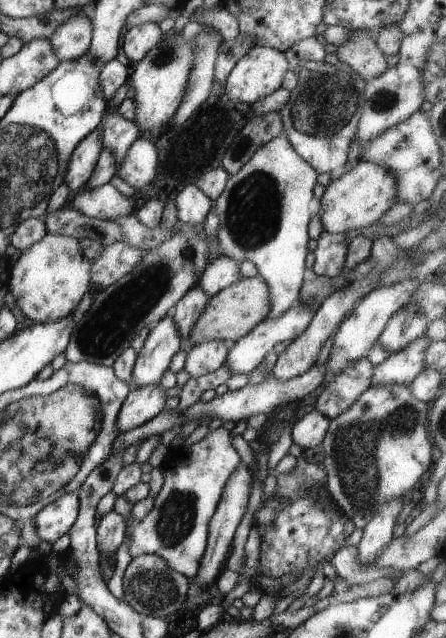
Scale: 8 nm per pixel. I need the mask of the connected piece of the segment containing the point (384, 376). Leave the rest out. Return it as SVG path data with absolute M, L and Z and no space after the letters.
M424 333L416 336L402 349L392 352L372 370L370 386L382 384L402 384L407 386L425 367L425 351L430 345Z

